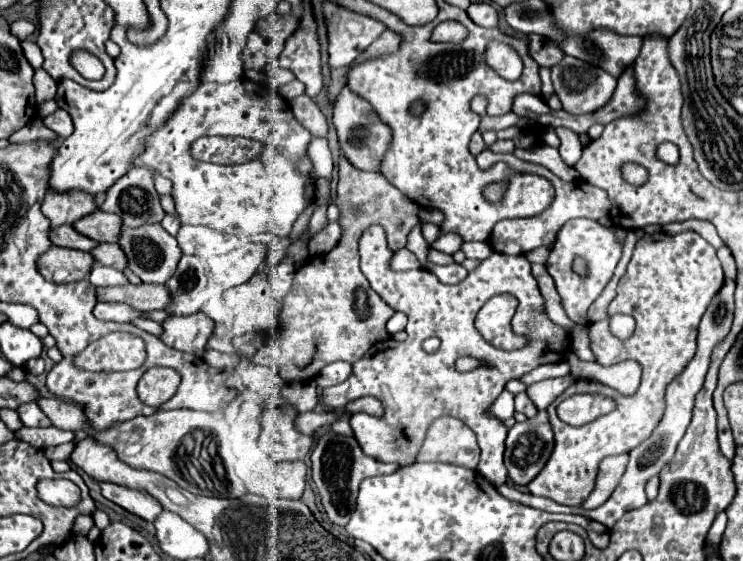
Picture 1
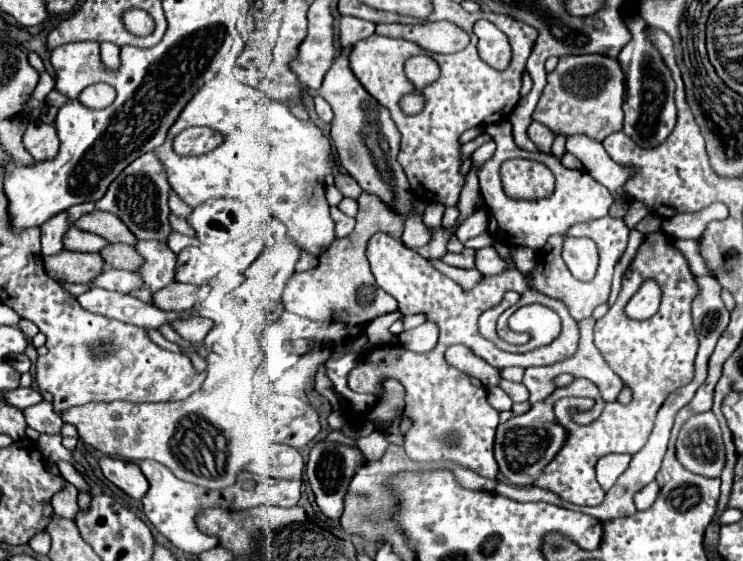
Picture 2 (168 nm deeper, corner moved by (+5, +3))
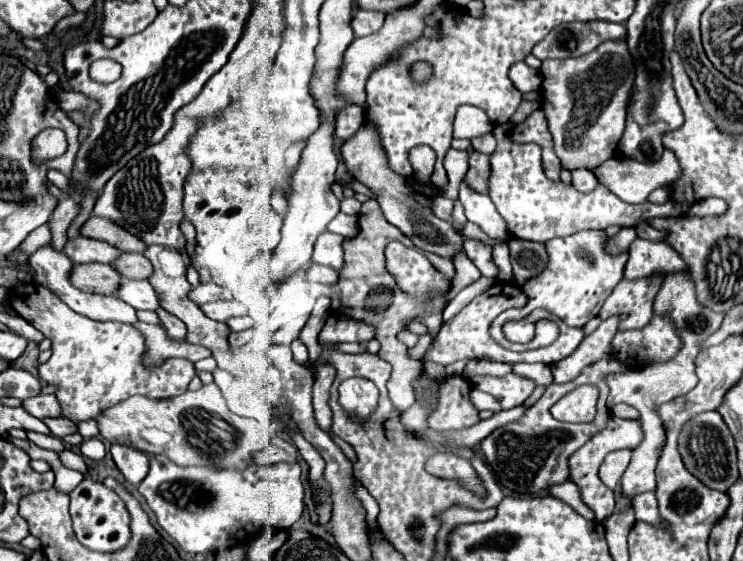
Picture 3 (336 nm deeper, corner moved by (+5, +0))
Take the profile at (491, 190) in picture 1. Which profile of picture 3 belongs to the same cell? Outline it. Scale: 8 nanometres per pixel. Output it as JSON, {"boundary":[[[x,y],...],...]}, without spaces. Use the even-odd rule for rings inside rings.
{"boundary":[[[501,125],[493,129],[493,135],[497,139],[497,149],[491,155],[489,197],[493,199],[503,219],[507,221],[507,227],[513,237],[546,243],[553,237],[568,236],[580,229],[587,229],[586,225],[588,229],[603,231],[613,224],[620,227],[633,227],[641,221],[647,221],[649,217],[685,215],[691,207],[677,199],[669,199],[663,205],[653,205],[653,203],[629,205],[621,201],[617,195],[613,195],[603,185],[599,185],[591,193],[579,193],[573,189],[573,185],[553,183],[545,177],[543,167],[541,167],[541,147],[539,145],[535,143],[519,145],[519,143],[509,141]]]}

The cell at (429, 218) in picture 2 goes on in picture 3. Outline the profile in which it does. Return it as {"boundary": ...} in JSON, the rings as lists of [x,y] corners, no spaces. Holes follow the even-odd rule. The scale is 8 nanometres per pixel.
{"boundary":[[[435,195],[435,197],[433,197],[433,213],[435,213],[439,219],[451,221],[451,211],[453,211],[453,201],[451,201],[451,199],[445,199],[445,197],[441,197],[441,195]]]}

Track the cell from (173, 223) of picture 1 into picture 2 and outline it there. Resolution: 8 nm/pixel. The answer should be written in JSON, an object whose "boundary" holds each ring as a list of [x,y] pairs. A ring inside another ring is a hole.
{"boundary":[[[172,231],[167,240],[167,245],[176,255],[179,254],[183,248],[193,244],[197,244],[195,238],[182,235],[176,231]]]}

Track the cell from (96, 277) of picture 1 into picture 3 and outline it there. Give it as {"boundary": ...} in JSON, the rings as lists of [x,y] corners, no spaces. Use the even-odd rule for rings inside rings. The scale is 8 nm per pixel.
{"boundary":[[[123,281],[119,289],[119,299],[131,303],[135,309],[157,311],[161,307],[159,293],[151,287],[149,281]]]}

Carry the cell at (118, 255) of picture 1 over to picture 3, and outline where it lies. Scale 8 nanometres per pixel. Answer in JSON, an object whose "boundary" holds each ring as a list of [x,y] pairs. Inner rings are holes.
{"boundary":[[[121,253],[113,267],[125,279],[149,279],[153,275],[151,261],[141,253]]]}

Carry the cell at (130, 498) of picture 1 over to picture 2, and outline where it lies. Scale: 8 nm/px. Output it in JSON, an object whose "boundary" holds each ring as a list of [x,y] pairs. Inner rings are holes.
{"boundary":[[[105,456],[105,458],[101,458],[99,466],[101,466],[103,476],[109,482],[113,482],[117,488],[121,488],[127,496],[131,496],[133,500],[143,500],[143,496],[147,494],[149,482],[141,474],[141,470],[139,470],[137,464]]]}

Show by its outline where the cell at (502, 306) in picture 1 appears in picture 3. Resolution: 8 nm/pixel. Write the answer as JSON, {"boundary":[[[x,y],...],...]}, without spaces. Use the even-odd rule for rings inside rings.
{"boundary":[[[579,231],[569,237],[557,237],[547,241],[547,253],[549,253],[547,269],[523,285],[527,305],[508,309],[493,321],[491,335],[495,337],[495,341],[511,351],[515,351],[513,345],[523,345],[508,341],[502,328],[506,322],[524,319],[537,308],[551,311],[553,315],[561,317],[569,327],[583,327],[591,317],[595,317],[599,313],[603,299],[607,299],[613,287],[623,279],[623,269],[627,261],[627,253],[611,257],[605,251],[605,239],[607,239],[605,231]],[[583,253],[587,253],[591,259],[585,259]]]}

